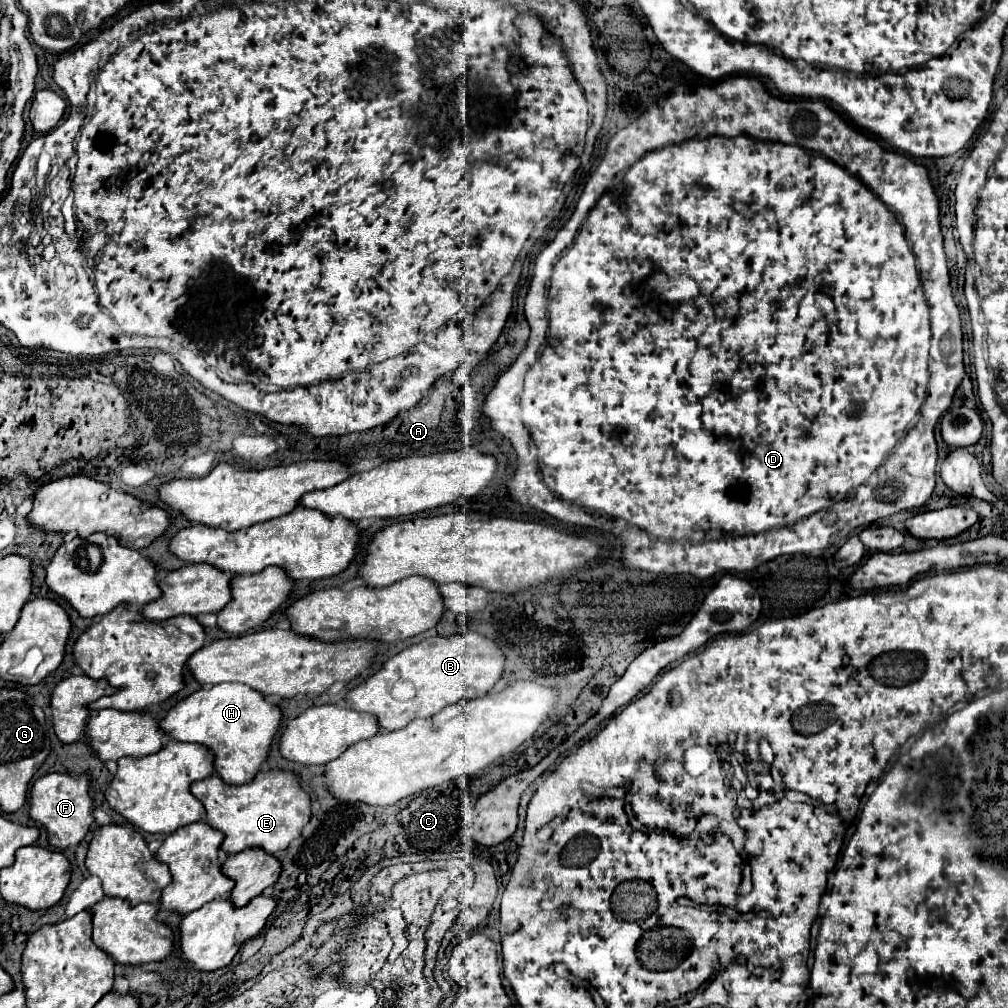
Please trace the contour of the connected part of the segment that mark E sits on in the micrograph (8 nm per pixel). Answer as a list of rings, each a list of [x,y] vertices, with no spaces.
[[[263,771],[245,785],[225,785],[215,775],[195,781],[189,791],[203,803],[205,823],[225,835],[221,851],[227,855],[253,847],[261,847],[265,853],[275,855],[277,851],[287,849],[311,819],[311,799],[301,789],[299,777],[287,771]]]

